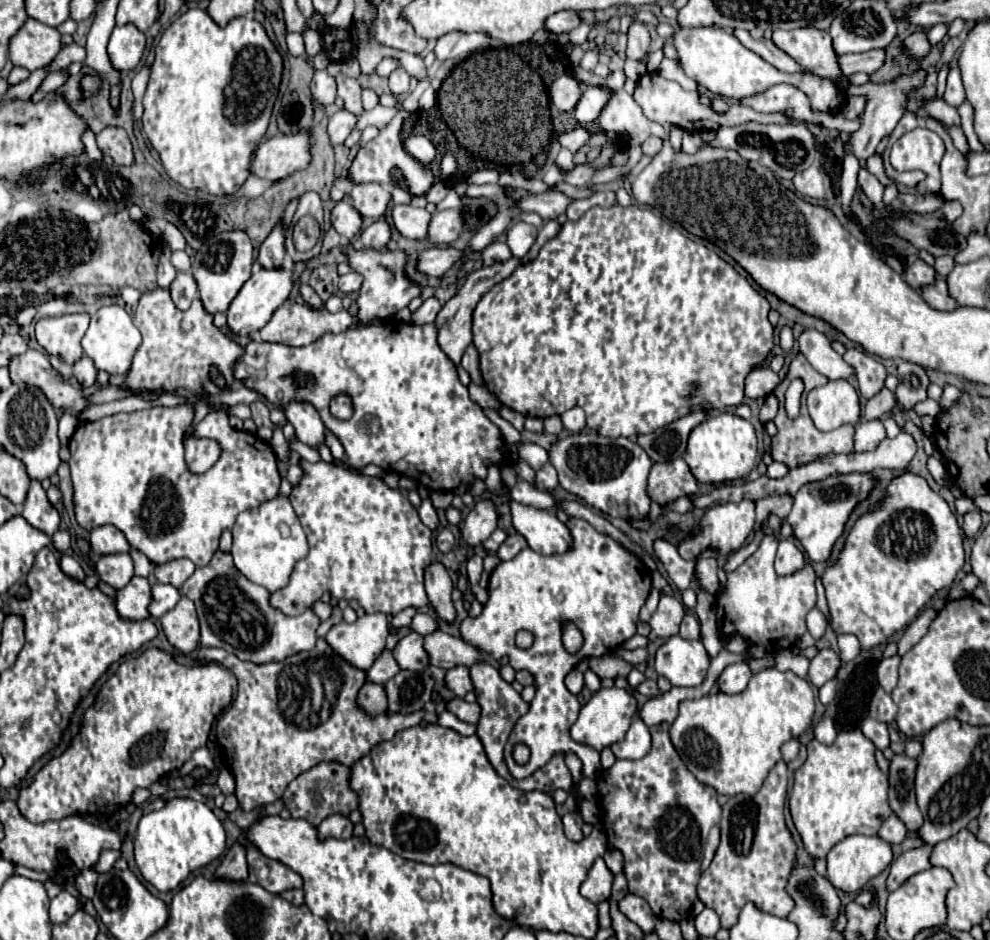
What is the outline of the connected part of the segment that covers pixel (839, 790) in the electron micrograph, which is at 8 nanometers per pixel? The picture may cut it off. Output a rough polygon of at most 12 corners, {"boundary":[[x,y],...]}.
{"boundary":[[860,729],[808,743],[788,807],[824,859],[876,835],[888,779]]}

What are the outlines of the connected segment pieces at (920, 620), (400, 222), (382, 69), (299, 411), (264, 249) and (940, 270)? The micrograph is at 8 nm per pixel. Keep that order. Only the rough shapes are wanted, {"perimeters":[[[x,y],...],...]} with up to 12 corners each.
{"perimeters":[[[924,609],[908,625],[898,641],[898,655],[904,657],[926,635],[936,617]],[[394,205],[392,223],[406,239],[424,239],[430,213]],[[394,57],[382,59],[376,67],[376,73],[388,77],[400,61]],[[288,403],[284,413],[302,443],[318,447],[326,427],[312,403]],[[282,221],[260,247],[262,267],[286,263],[286,229]],[[936,257],[936,275],[946,277],[954,267],[954,259]]]}

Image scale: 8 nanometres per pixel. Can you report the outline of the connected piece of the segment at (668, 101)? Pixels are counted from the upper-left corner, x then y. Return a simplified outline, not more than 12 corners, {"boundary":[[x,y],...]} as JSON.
{"boundary":[[646,73],[634,101],[648,119],[684,131],[746,121],[788,125],[784,111],[732,107],[716,113],[696,91]]}

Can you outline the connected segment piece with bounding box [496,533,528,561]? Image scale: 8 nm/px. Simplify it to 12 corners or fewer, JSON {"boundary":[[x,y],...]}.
{"boundary":[[518,533],[510,535],[498,549],[498,559],[516,557],[528,543]]}

